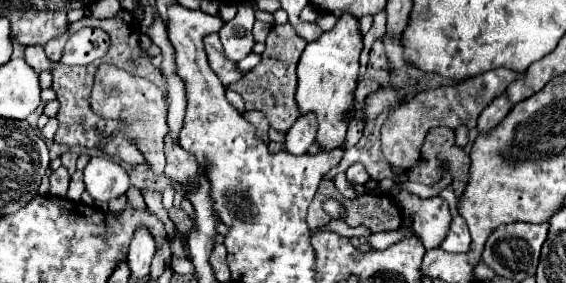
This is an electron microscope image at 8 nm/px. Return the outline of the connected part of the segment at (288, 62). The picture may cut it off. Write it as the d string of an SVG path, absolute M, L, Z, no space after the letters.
M290 24L284 26L274 26L266 38L266 50L262 54L260 64L246 72L240 82L230 84L228 88L238 92L244 102L246 110L260 110L266 114L270 120L270 126L276 128L278 132L286 132L294 120L300 116L298 106L294 102L294 92L296 92L296 64L306 48L306 40L300 38Z

